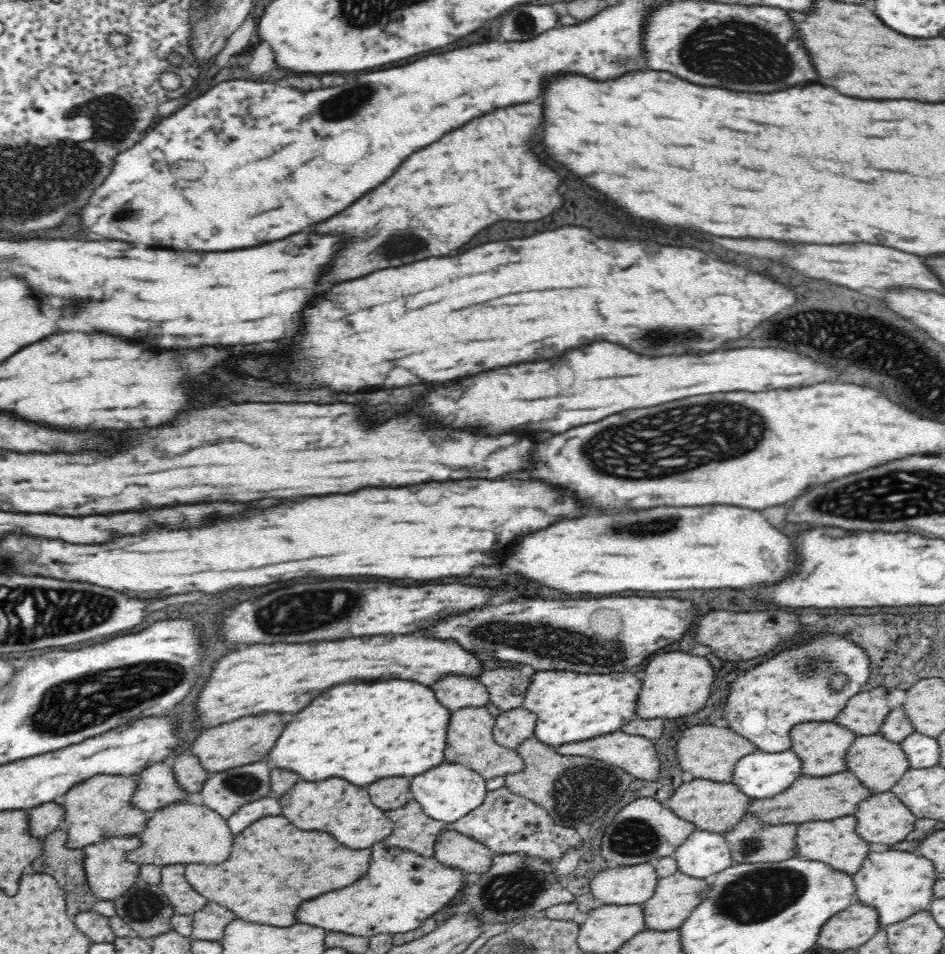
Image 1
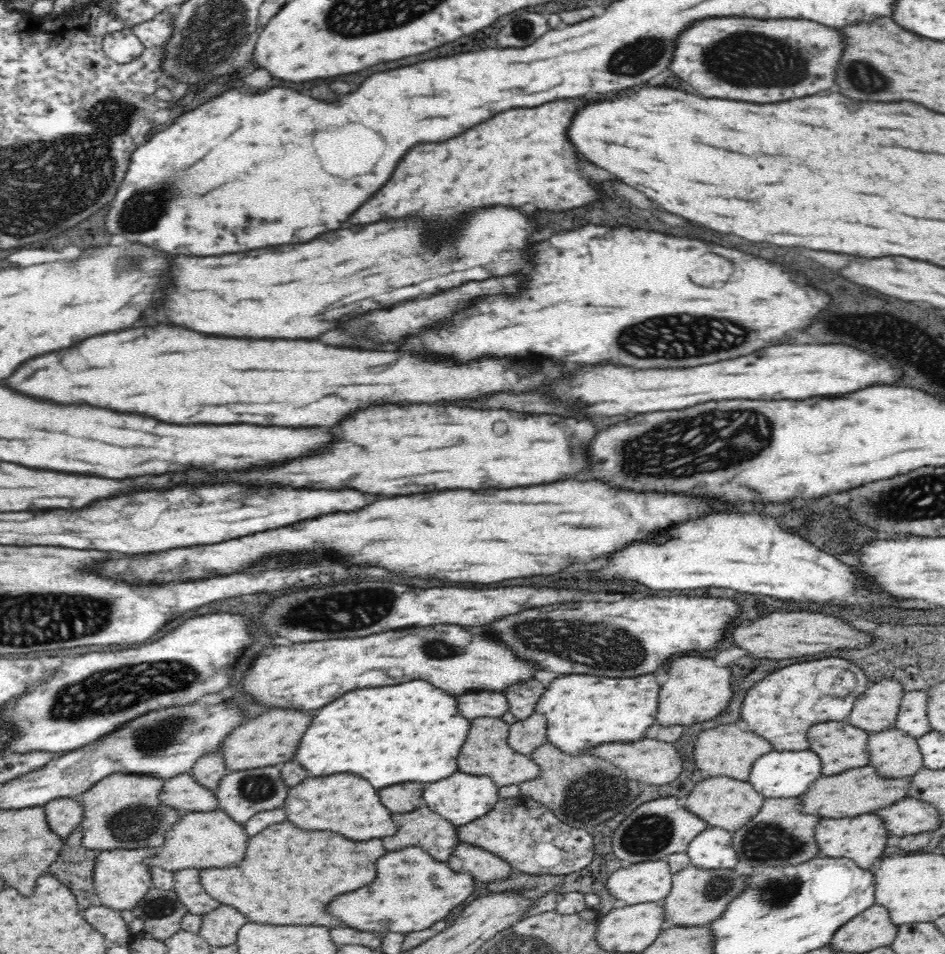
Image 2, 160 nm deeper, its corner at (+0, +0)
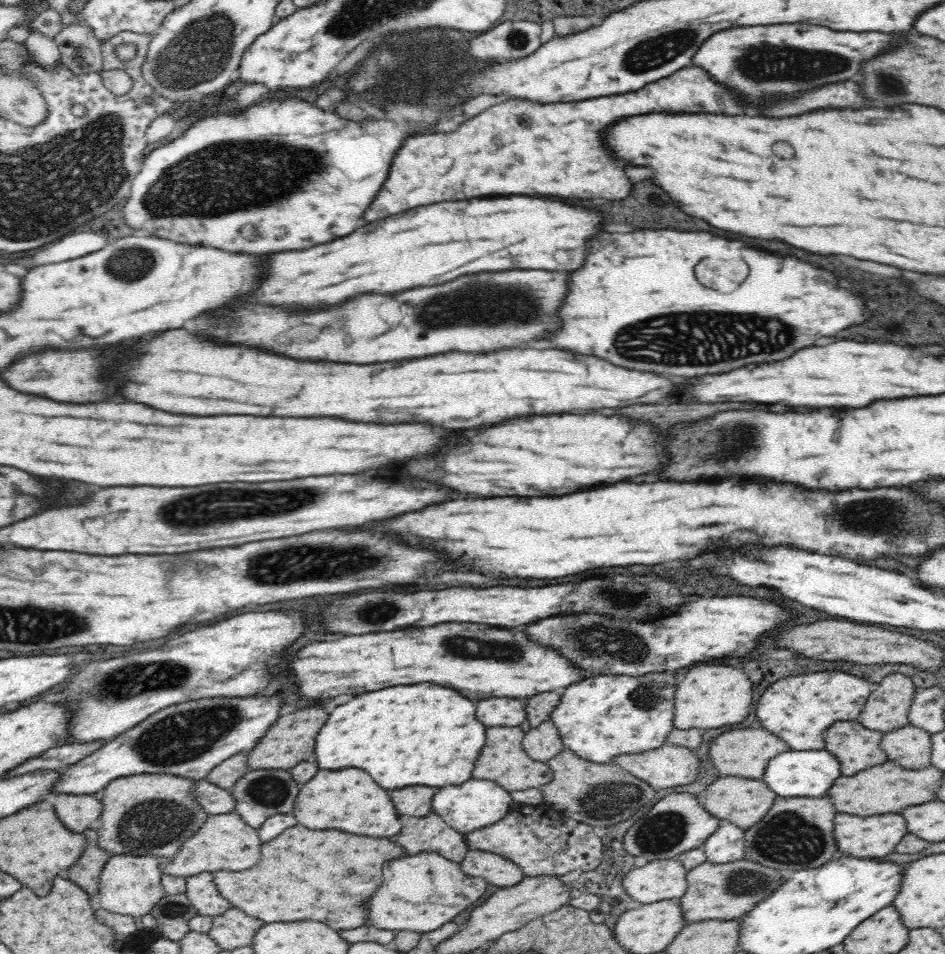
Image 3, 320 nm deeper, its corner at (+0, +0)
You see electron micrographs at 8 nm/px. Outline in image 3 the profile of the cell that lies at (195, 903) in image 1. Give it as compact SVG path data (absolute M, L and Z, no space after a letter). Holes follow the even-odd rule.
M200 873L187 878L185 894L192 901L198 915L218 916L233 905L228 902L214 884L213 873Z

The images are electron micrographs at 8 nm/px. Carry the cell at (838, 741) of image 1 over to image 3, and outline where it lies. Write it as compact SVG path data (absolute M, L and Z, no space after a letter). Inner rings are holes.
M836 722L832 728L826 730L826 750L832 752L834 756L838 756L840 764L842 764L842 774L844 776L852 776L858 774L862 770L872 768L876 765L881 765L889 760L888 756L882 747L882 742L885 733L878 730L870 730L864 728L858 722Z

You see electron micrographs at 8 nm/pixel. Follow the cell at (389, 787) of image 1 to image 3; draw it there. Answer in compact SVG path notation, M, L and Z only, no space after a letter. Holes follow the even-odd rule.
M412 786L404 790L392 790L388 794L392 794L392 802L400 814L420 818L420 816L432 813L430 812L433 808L432 798L436 790L428 786Z

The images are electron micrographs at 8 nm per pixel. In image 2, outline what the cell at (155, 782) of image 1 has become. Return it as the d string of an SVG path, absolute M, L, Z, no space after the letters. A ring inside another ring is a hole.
M191 774L166 779L159 797L164 804L182 810L184 814L219 808L215 791L200 785Z

